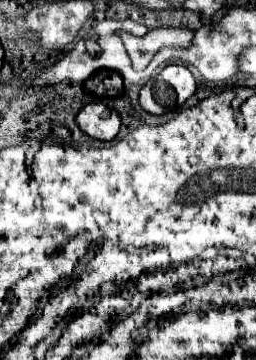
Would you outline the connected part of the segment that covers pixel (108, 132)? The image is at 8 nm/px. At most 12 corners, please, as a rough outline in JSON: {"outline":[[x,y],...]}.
{"outline":[[87,103],[77,123],[89,137],[111,141],[121,117],[105,103]]}

